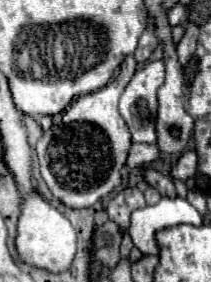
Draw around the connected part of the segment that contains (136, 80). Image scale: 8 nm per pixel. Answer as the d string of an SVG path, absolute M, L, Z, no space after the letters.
M150 61L144 69L136 71L126 91L120 97L120 115L130 127L132 141L156 143L156 93L164 83L164 61Z

